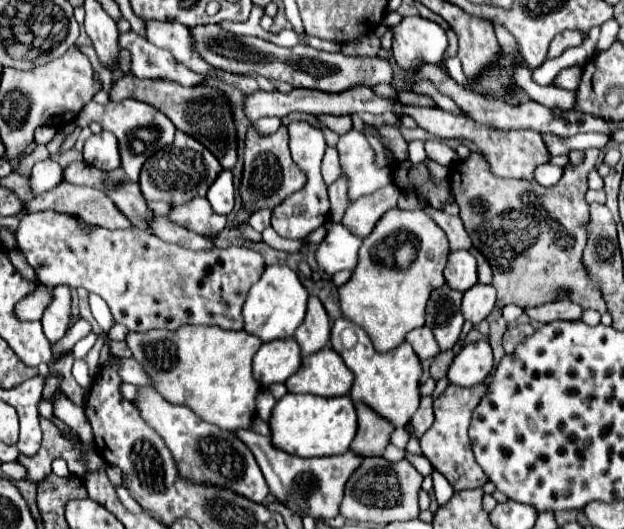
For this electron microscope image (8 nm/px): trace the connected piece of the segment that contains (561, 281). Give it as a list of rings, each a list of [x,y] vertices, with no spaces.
[[[587,148],[585,160],[578,166],[567,165],[559,184],[551,188],[545,188],[537,182],[529,184],[527,180],[499,178],[491,172],[489,162],[479,152],[473,152],[467,160],[451,166],[449,176],[455,192],[455,202],[461,208],[459,216],[473,240],[473,246],[481,250],[483,256],[487,256],[493,268],[493,286],[497,290],[497,304],[501,306],[517,304],[521,308],[541,306],[545,302],[553,302],[555,296],[559,294],[557,290],[561,288],[569,290],[569,300],[573,300],[583,308],[593,308],[599,310],[601,314],[607,310],[599,286],[595,286],[589,280],[587,270],[583,266],[583,250],[587,244],[587,224],[589,224],[589,206],[585,202],[587,176],[595,166],[597,158],[599,150]]]

